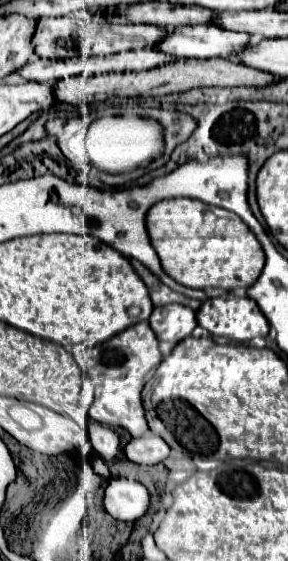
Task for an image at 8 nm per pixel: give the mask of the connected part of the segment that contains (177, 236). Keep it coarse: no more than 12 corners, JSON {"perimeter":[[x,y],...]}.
{"perimeter":[[162,200],[148,234],[188,288],[250,288],[264,250],[234,214]]}

